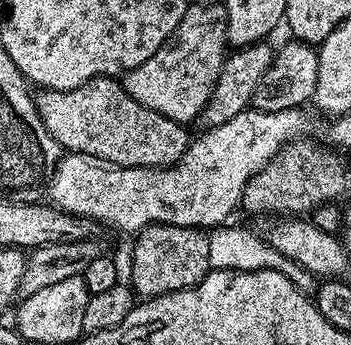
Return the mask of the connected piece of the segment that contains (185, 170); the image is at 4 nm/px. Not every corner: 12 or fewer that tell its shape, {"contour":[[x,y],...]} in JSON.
{"contour":[[247,109],[170,167],[65,153],[57,210],[136,233],[219,227],[313,123]]}

